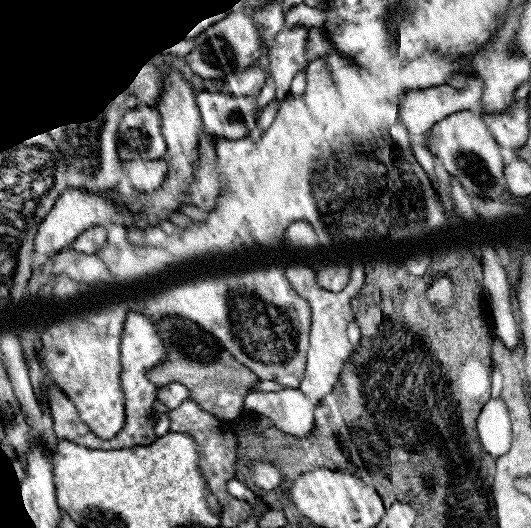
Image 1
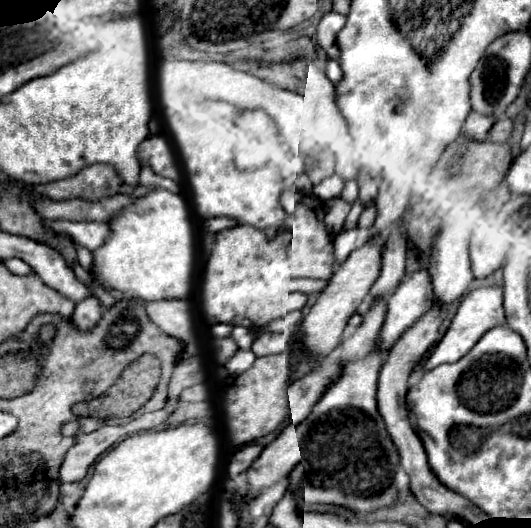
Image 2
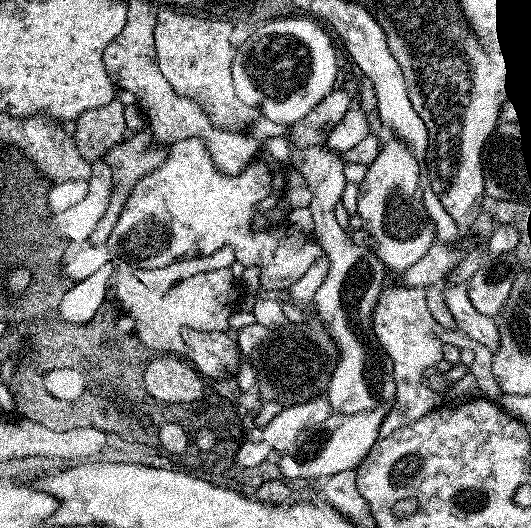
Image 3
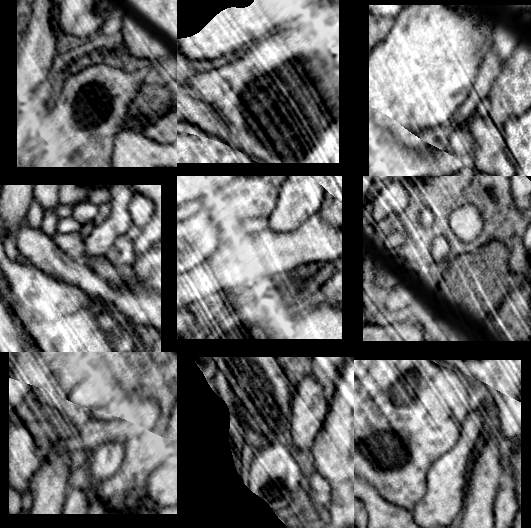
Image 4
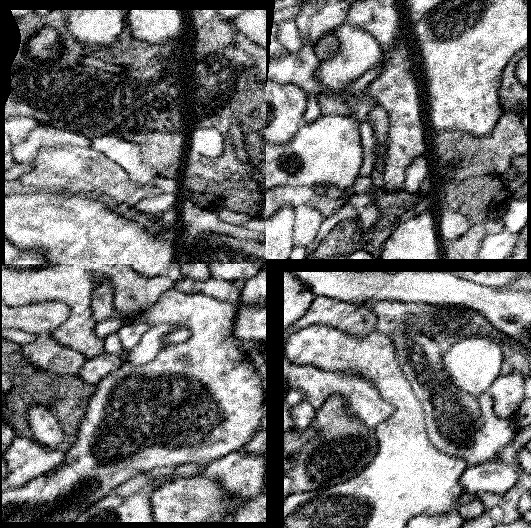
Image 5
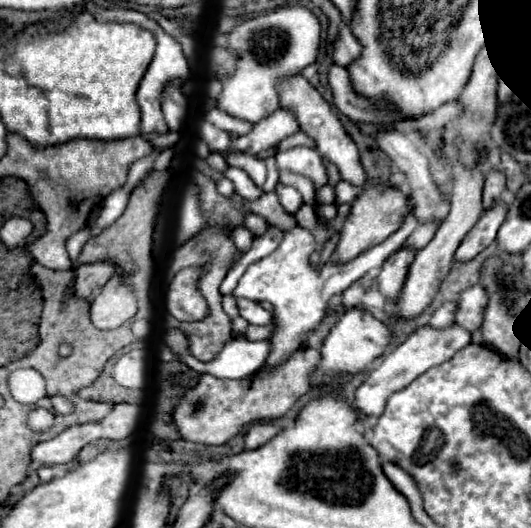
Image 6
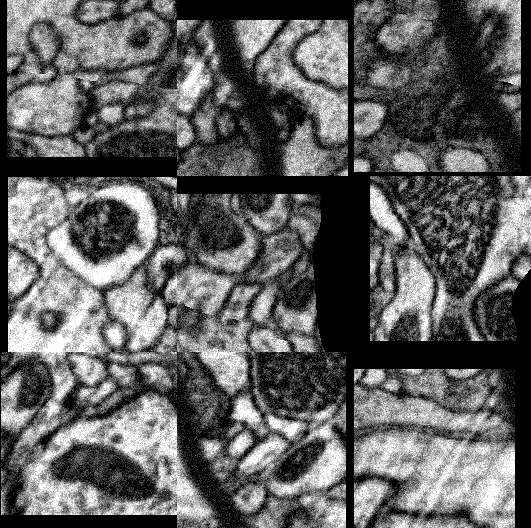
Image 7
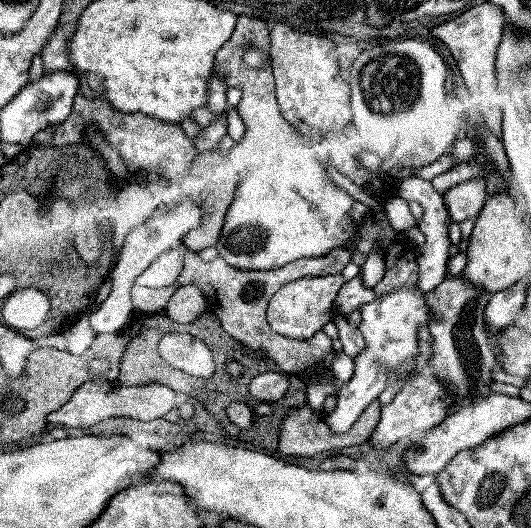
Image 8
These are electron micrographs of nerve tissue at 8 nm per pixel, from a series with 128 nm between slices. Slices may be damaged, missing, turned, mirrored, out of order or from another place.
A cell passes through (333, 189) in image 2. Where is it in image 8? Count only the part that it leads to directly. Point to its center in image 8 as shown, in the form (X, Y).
(401, 218)

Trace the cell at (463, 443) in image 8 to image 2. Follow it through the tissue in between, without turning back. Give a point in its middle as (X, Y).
(482, 310)

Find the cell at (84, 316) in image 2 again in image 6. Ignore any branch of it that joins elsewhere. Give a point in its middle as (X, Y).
(90, 277)

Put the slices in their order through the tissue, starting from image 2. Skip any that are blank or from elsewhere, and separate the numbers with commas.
2, 4, 6, 8, 3, 7, 1, 5

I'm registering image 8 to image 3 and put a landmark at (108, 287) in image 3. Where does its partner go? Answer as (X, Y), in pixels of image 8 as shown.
(198, 255)

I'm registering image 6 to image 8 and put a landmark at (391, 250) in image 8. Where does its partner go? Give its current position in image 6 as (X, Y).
(276, 220)

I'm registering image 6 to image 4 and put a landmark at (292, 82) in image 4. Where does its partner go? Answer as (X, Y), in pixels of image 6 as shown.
(318, 492)

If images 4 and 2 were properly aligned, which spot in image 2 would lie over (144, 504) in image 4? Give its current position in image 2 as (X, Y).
(285, 243)

